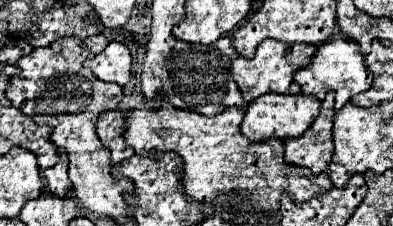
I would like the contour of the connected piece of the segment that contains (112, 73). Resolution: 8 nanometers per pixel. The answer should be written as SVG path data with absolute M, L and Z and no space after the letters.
M112 41L102 53L98 53L94 59L88 59L84 65L102 81L126 85L130 79L132 53L124 43Z

